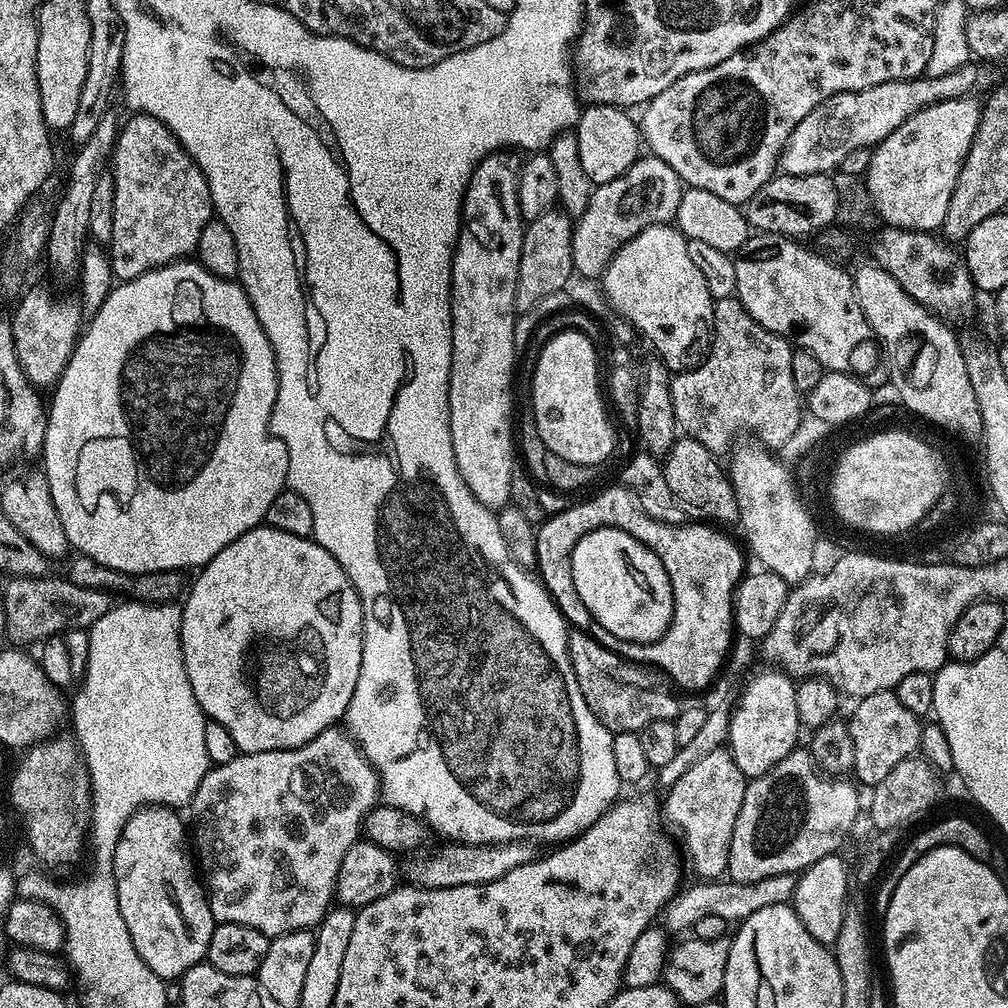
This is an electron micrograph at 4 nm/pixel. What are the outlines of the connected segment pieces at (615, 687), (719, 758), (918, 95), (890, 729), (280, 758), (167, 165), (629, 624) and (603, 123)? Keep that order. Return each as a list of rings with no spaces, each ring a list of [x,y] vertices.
[[[572,630],[568,634],[568,657],[570,666],[574,670],[574,678],[578,682],[578,690],[582,690],[582,698],[586,698],[586,706],[606,726],[606,730],[613,734],[617,732],[634,732],[639,734],[650,722],[659,720],[676,719],[682,704],[676,701],[677,693],[671,687],[668,688],[639,688],[636,684],[623,684],[620,680],[615,680],[608,672],[600,669],[598,661],[592,657],[592,652],[588,649],[590,636],[584,630]]]
[[[727,747],[710,750],[706,758],[694,762],[674,786],[667,789],[668,796],[662,800],[662,816],[680,831],[684,839],[682,852],[692,863],[699,879],[712,882],[723,877],[728,871],[730,842],[734,834],[734,822],[738,822],[738,810],[742,810],[742,798],[746,787],[746,777],[738,770],[737,763],[728,752]]]
[[[969,62],[950,74],[944,74],[942,78],[923,75],[917,76],[915,80],[882,82],[882,86],[839,92],[826,98],[826,102],[814,106],[814,110],[810,110],[810,114],[806,114],[806,118],[802,118],[802,122],[798,122],[794,128],[794,134],[786,142],[780,156],[779,171],[785,176],[835,173],[846,154],[863,148],[875,148],[887,136],[894,134],[894,130],[898,130],[906,118],[918,114],[918,110],[942,100],[972,96],[975,88],[987,89],[988,76],[980,72],[979,67],[979,63]]]
[[[895,691],[862,696],[855,704],[852,717],[847,717],[846,720],[850,742],[854,742],[852,772],[861,785],[875,786],[882,782],[882,778],[886,778],[886,774],[890,774],[890,770],[894,770],[894,766],[898,766],[898,762],[917,755],[922,720],[921,717],[910,714],[910,710],[906,710],[902,702],[898,702]]]
[[[336,726],[322,730],[322,734],[318,734],[318,738],[297,748],[246,752],[237,754],[230,762],[209,767],[208,773],[202,778],[190,805],[190,811],[192,811],[190,836],[191,839],[192,836],[196,839],[194,856],[198,861],[203,883],[206,885],[212,919],[217,924],[254,926],[254,930],[266,934],[269,938],[275,938],[287,932],[315,929],[319,925],[320,919],[328,913],[329,908],[333,907],[338,870],[342,870],[342,858],[346,858],[346,850],[350,850],[350,846],[354,846],[354,842],[361,839],[364,819],[372,813],[372,809],[376,807],[380,799],[380,778],[376,775],[372,763],[367,760],[359,744],[348,735],[347,731]]]
[[[132,114],[129,117],[129,120],[125,124],[123,121],[122,127],[119,129],[116,137],[116,146],[110,155],[110,171],[112,173],[112,185],[114,186],[114,234],[112,235],[112,243],[107,249],[107,253],[113,277],[120,282],[133,280],[142,274],[152,272],[155,268],[161,268],[167,264],[175,264],[177,260],[191,257],[198,246],[198,238],[202,238],[202,226],[206,226],[214,219],[210,186],[206,182],[202,170],[196,165],[194,158],[190,158],[188,151],[178,142],[176,135],[162,121],[153,116]]]
[[[599,528],[574,546],[572,577],[586,610],[618,640],[654,644],[672,625],[672,588],[662,562],[644,542],[617,528]]]
[[[593,104],[585,107],[580,114],[580,121],[575,126],[576,137],[578,138],[578,154],[582,158],[582,167],[586,175],[592,179],[593,185],[614,182],[638,159],[642,152],[642,133],[635,119],[631,120],[629,113],[623,108],[606,106],[605,104]]]

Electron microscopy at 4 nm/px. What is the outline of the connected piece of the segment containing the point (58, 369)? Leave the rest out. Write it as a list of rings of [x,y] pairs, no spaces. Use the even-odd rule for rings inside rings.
[[[30,288],[19,297],[20,305],[16,304],[14,308],[18,322],[12,322],[12,332],[20,332],[20,349],[16,356],[22,356],[20,365],[26,366],[24,373],[31,384],[40,390],[51,389],[66,370],[76,349],[82,331],[82,313],[75,299],[55,296],[48,288]]]

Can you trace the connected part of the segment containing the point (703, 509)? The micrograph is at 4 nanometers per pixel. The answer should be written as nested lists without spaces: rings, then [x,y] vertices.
[[[681,435],[672,443],[672,449],[668,451],[667,456],[663,457],[662,474],[666,478],[673,497],[677,501],[681,500],[690,511],[697,512],[700,515],[697,517],[708,522],[715,522],[717,525],[735,525],[740,518],[738,498],[734,494],[734,486],[725,465],[723,468],[716,460],[719,460],[717,453],[706,450],[702,442]]]

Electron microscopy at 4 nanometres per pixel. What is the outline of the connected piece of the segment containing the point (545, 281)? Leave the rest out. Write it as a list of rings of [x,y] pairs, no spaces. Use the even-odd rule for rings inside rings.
[[[553,206],[538,218],[527,221],[522,238],[522,258],[520,273],[516,283],[517,309],[527,310],[542,302],[546,294],[565,291],[568,279],[573,279],[572,271],[572,230],[573,217],[559,207]]]

